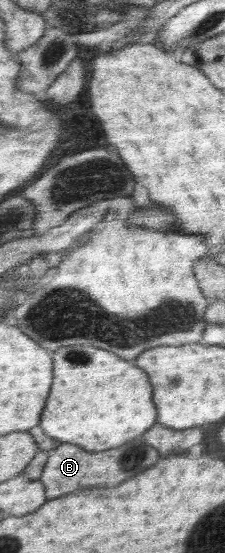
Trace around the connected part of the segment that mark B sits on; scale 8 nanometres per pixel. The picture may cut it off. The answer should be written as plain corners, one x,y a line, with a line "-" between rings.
135,438
131,442
125,442
123,446
115,450
104,450
90,453
73,443
61,443
55,450
50,451
49,458
42,470
40,481
45,487
47,501
59,496
65,496
73,490
87,488
89,486
117,486
137,474
141,474
149,464
153,466
157,460
156,448
147,448
143,444
143,438

